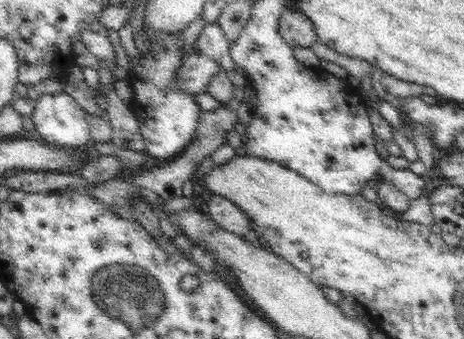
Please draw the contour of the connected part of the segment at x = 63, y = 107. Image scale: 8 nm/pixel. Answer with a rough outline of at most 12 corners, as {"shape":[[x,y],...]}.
{"shape":[[65,90],[39,97],[31,118],[48,144],[94,141],[88,113]]}

